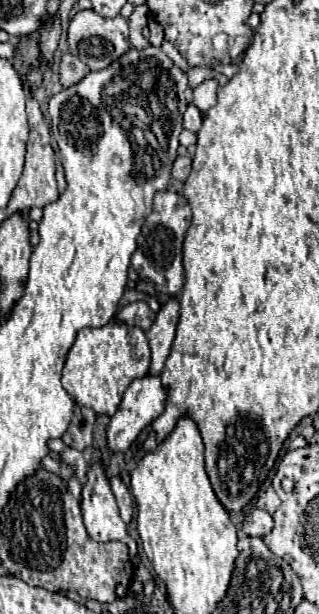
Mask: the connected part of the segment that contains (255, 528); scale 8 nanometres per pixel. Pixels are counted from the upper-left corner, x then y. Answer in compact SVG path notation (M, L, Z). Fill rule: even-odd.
M249 509L243 521L243 531L251 537L265 537L273 529L273 517L261 509Z

